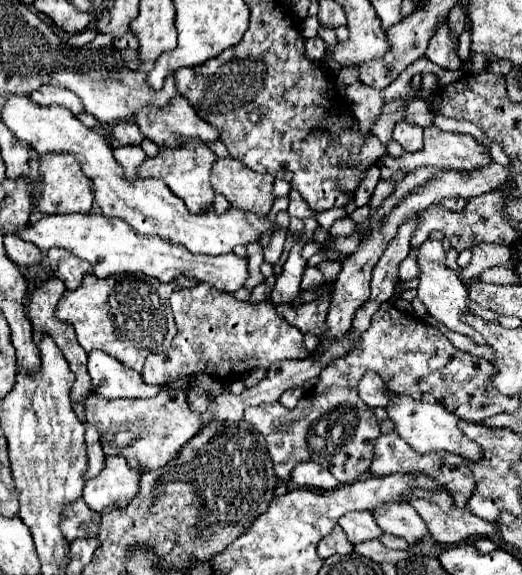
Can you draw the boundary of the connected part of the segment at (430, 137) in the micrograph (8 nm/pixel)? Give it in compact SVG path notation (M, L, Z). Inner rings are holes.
M437 126L425 128L425 148L415 152L415 154L403 154L401 158L391 158L385 156L381 160L383 166L391 170L403 170L403 172L415 172L421 166L433 166L439 170L475 170L485 164L489 164L491 158L483 150L483 146L469 134L453 134L453 132L443 132Z

